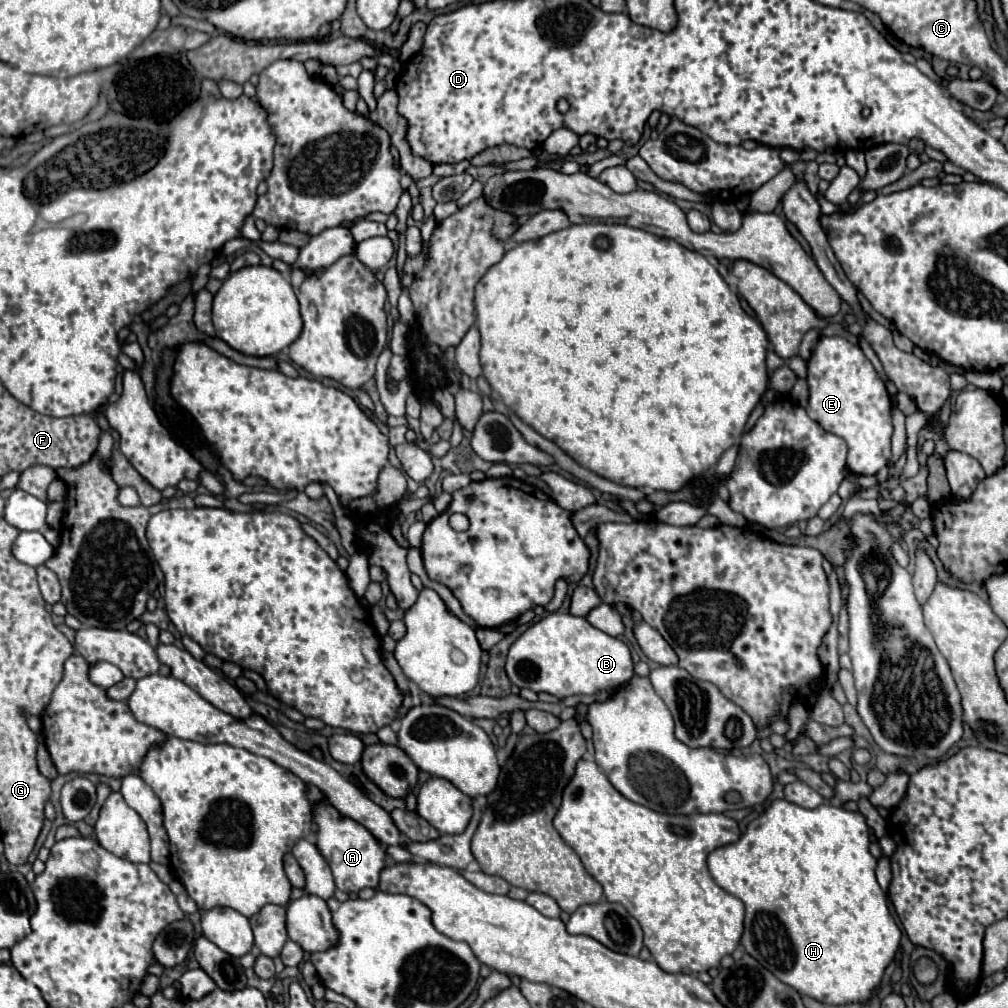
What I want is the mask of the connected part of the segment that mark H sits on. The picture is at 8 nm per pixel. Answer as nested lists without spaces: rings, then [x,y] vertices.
[[[773,800],[773,804],[753,822],[749,822],[745,834],[727,846],[721,846],[717,850],[713,850],[707,858],[709,864],[709,872],[713,876],[713,880],[729,894],[737,896],[743,904],[745,904],[745,932],[741,938],[741,944],[745,946],[745,950],[765,968],[769,968],[769,972],[773,972],[781,982],[797,988],[797,992],[811,996],[823,1004],[851,1004],[851,1002],[867,1002],[873,992],[877,990],[877,986],[881,984],[883,972],[885,968],[893,962],[895,952],[899,950],[899,940],[901,940],[901,930],[895,924],[893,916],[889,914],[887,908],[887,898],[885,892],[881,890],[881,886],[877,884],[875,878],[875,864],[877,860],[871,856],[869,852],[869,836],[867,836],[867,824],[865,818],[857,812],[847,812],[843,808],[835,808],[831,804],[821,804],[813,810],[801,808],[793,802],[787,800]]]

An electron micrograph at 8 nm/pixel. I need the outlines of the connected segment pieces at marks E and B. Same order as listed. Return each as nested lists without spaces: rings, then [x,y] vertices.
[[[841,336],[821,338],[807,362],[807,384],[807,412],[827,432],[837,434],[847,442],[847,468],[861,476],[877,474],[885,466],[885,456],[891,456],[891,400],[863,350]]]
[[[553,612],[529,626],[513,642],[505,670],[509,680],[519,688],[565,698],[573,694],[597,694],[629,682],[633,678],[633,660],[623,640],[597,630],[585,618]]]

